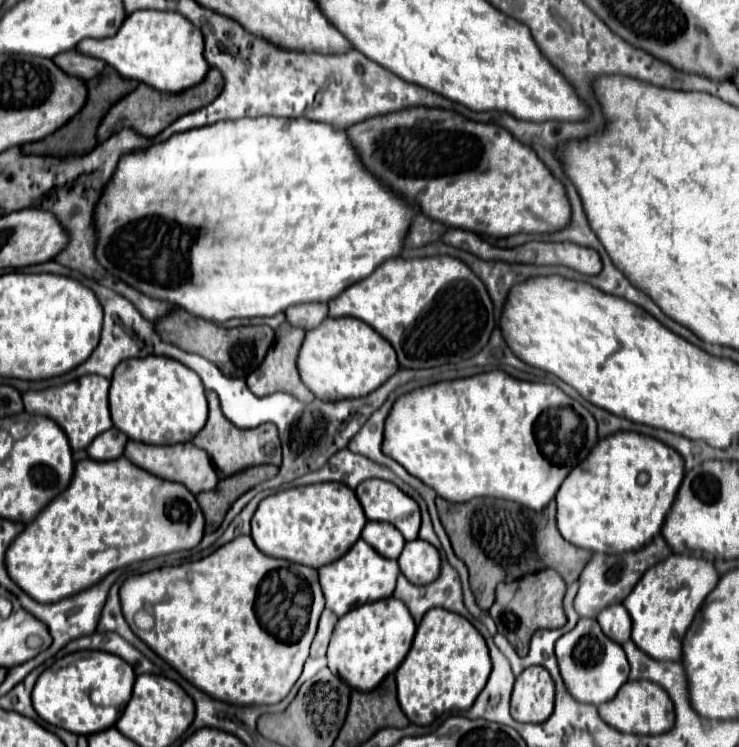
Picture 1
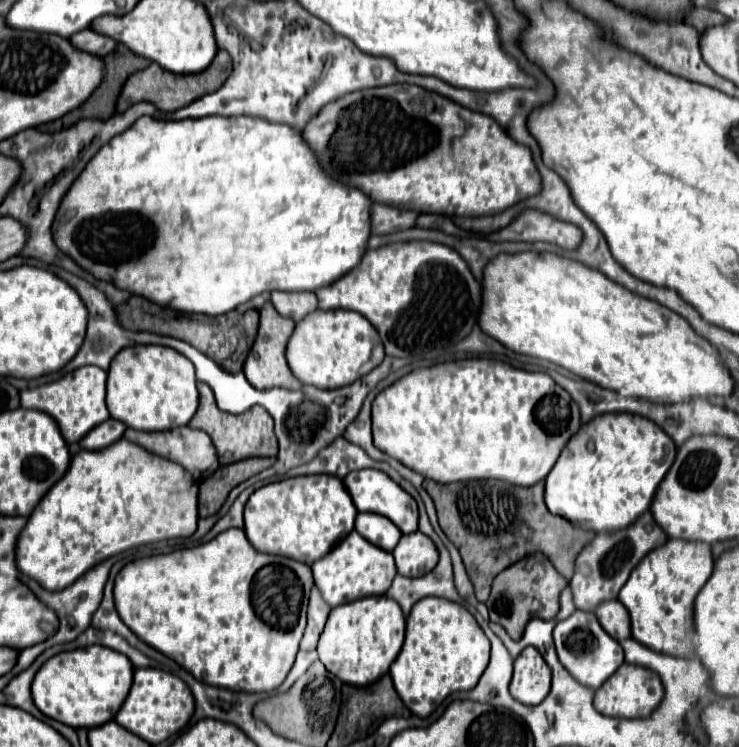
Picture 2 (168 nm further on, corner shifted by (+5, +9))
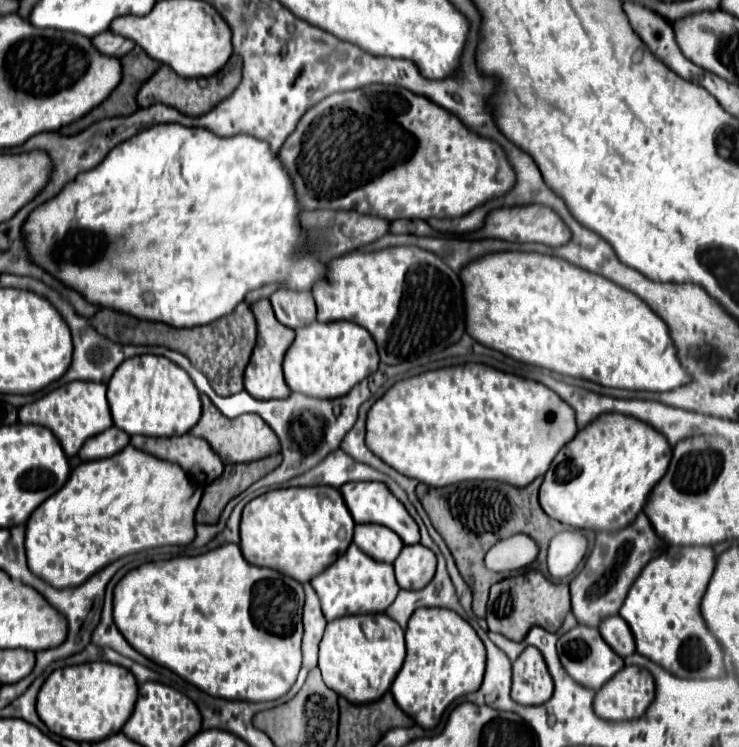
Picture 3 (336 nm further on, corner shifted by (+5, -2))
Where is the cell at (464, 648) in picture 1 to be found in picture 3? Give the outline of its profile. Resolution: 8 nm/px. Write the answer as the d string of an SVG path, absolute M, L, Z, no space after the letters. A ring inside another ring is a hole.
M416 609L406 629L406 661L390 691L400 709L420 727L438 725L442 711L458 697L478 691L486 667L486 649L470 623L450 609Z

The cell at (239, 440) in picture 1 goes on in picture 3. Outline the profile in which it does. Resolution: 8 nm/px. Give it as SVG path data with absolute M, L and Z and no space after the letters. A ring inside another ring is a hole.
M202 395L202 417L190 429L190 435L198 435L206 439L224 463L250 463L256 459L264 459L268 455L276 455L280 451L276 433L266 425L266 421L260 415L252 413L252 415L240 415L236 419L228 419L214 407L214 403L206 395Z

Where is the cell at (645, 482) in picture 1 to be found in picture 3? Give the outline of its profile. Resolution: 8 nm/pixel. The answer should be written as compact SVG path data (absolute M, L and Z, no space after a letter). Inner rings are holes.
M608 413L576 433L552 461L540 487L540 505L552 519L590 531L620 531L644 509L652 487L664 477L672 447L648 423Z

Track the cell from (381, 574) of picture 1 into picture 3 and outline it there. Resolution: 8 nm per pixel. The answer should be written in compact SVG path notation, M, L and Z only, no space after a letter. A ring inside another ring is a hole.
M354 543L348 547L340 559L336 559L326 571L312 579L312 587L320 597L322 613L326 621L344 615L358 615L358 613L382 613L392 605L400 587L394 579L394 567L390 563L376 561L360 551Z

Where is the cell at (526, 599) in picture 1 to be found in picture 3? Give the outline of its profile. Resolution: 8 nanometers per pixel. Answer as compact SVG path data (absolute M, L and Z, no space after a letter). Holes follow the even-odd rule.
M532 569L524 575L508 577L490 589L490 599L488 599L488 629L494 633L500 633L508 637L510 641L522 641L530 627L540 625L550 633L556 633L558 627L562 625L566 613L570 611L570 591L568 585L564 583L552 583L548 581L540 571Z

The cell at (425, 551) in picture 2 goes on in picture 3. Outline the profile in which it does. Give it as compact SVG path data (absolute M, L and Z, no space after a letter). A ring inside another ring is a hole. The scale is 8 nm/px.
M406 545L394 561L396 581L400 589L420 589L432 581L436 571L436 555L424 545Z

